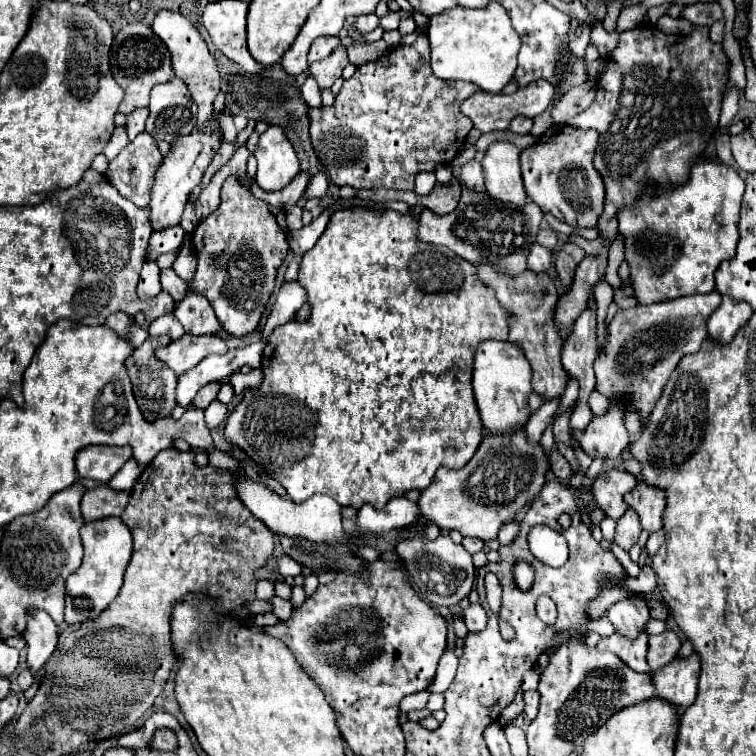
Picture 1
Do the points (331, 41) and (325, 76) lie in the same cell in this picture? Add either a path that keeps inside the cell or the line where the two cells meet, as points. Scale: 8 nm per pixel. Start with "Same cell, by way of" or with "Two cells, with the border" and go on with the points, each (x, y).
Two cells, with the border (310, 65), (323, 61), (331, 52), (335, 51), (337, 46), (341, 45)

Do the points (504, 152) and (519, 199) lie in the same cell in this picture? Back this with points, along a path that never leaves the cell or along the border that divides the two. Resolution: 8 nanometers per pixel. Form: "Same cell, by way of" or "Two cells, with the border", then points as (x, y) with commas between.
Same cell, by way of (505, 176)

